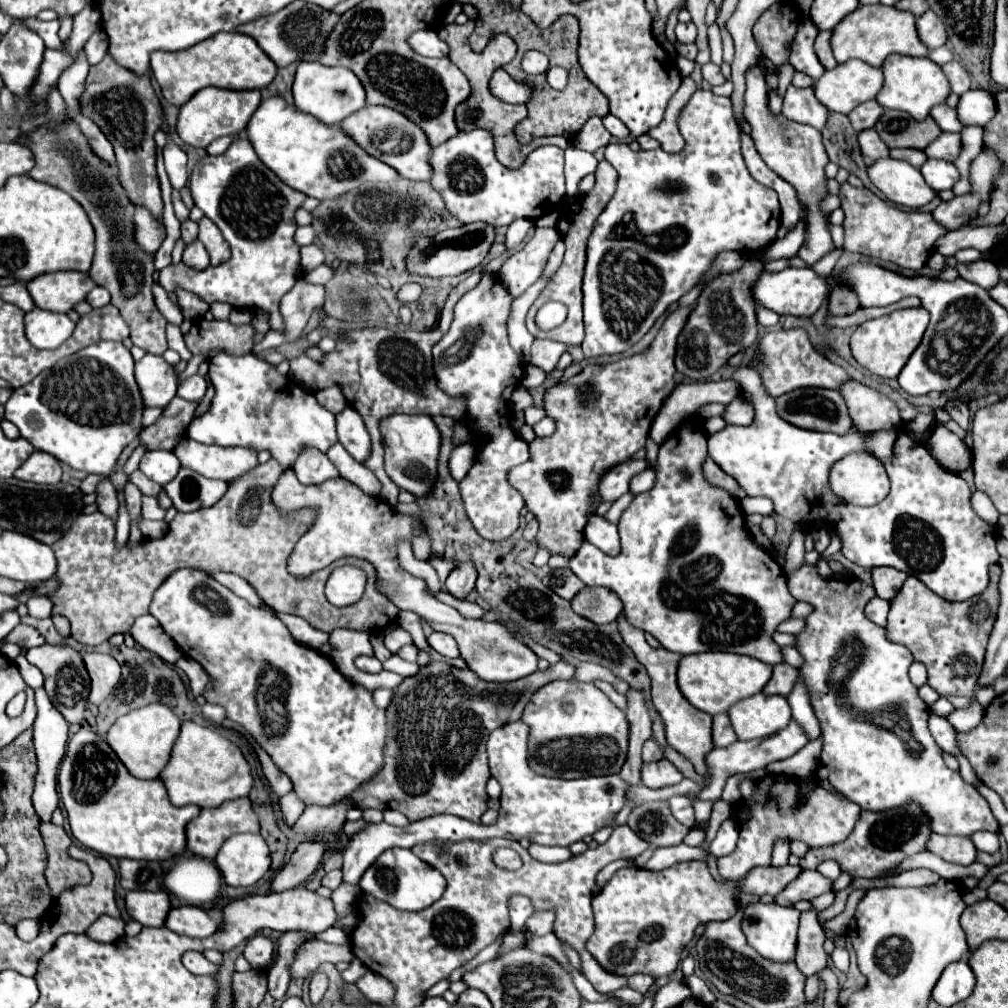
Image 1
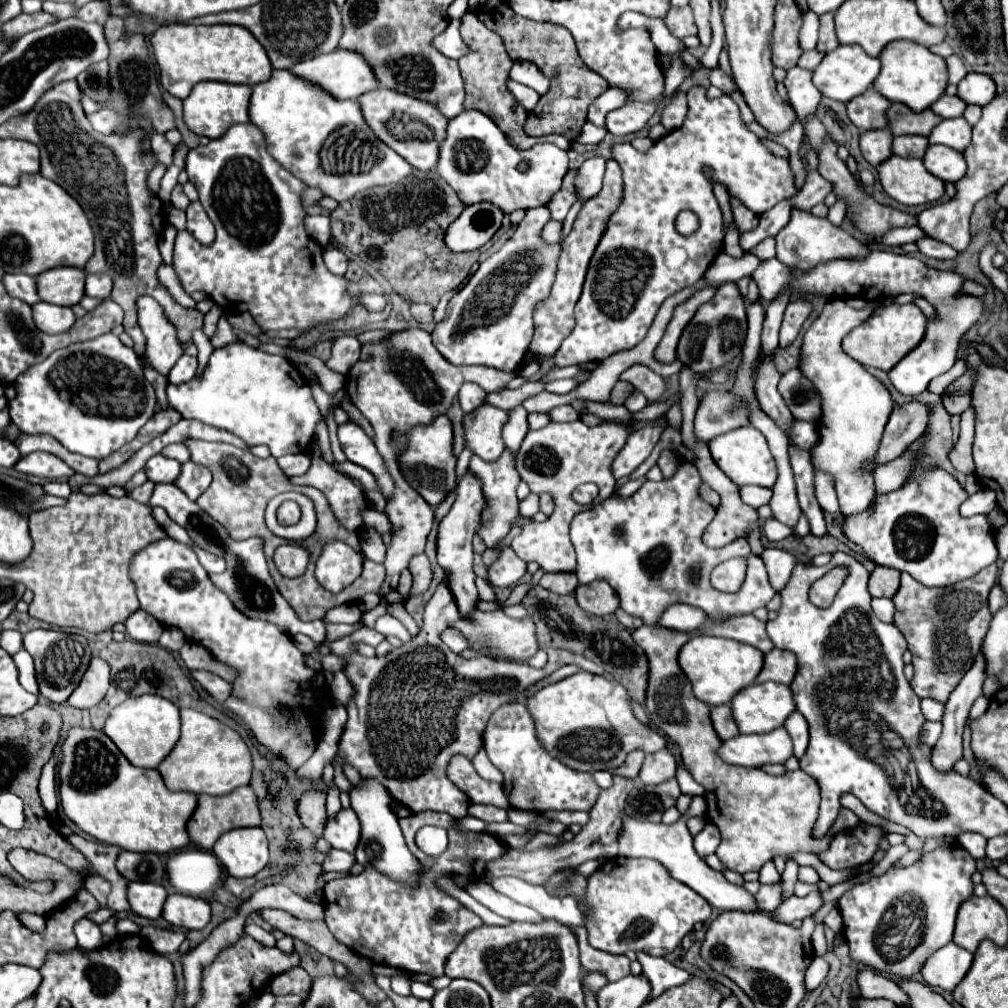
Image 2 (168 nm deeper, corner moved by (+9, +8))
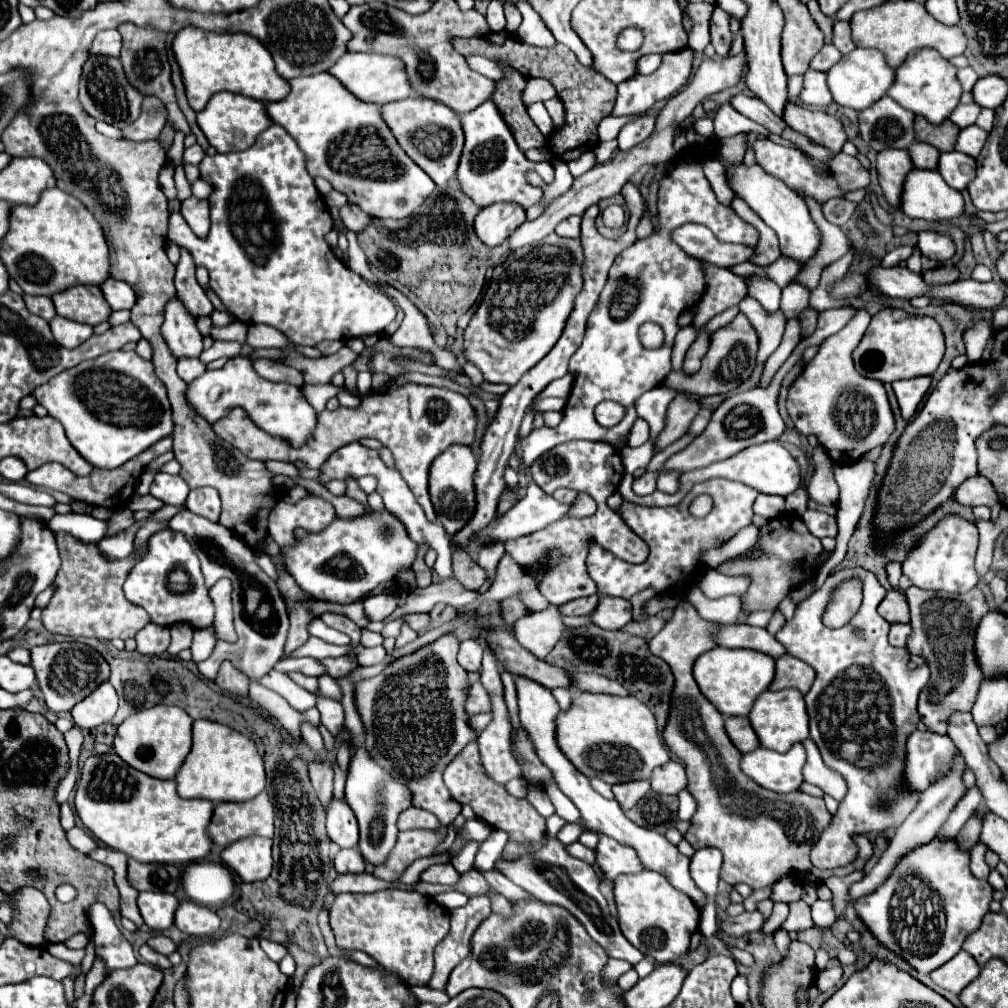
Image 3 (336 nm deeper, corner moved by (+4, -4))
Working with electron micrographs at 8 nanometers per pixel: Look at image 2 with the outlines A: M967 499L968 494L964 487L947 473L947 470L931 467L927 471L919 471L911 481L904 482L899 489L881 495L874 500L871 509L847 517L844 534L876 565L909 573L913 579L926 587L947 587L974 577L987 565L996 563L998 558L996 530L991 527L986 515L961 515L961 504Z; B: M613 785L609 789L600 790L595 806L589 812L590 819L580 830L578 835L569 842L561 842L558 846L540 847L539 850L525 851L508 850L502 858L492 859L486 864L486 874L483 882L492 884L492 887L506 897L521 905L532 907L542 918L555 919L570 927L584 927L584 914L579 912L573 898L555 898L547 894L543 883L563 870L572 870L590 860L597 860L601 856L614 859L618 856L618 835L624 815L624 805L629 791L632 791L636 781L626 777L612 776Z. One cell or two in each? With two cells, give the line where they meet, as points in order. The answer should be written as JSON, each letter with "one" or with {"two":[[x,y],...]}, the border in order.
{"A":"one","B":{"two":[[492,883],[499,876],[512,875],[527,882],[542,885]]}}

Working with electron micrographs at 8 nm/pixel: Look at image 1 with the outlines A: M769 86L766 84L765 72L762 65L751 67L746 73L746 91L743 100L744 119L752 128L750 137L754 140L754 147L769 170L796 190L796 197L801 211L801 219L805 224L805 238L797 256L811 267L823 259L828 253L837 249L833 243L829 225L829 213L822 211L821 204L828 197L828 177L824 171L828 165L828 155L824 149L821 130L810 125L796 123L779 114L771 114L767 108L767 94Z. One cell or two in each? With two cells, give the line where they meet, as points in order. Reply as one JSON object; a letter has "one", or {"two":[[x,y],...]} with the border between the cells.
{"A":"one"}

